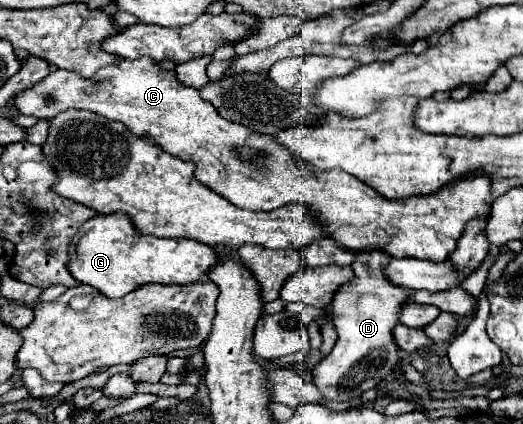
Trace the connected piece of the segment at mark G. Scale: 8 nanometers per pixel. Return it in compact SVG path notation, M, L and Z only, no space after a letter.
M122 212L114 214L96 214L90 218L84 226L80 226L80 232L74 236L72 252L70 252L70 272L72 276L82 282L90 284L96 290L100 290L108 298L120 298L128 292L132 292L136 286L158 282L158 284L194 284L200 282L200 278L216 264L216 250L208 244L188 240L188 238L156 238L156 236L144 236L138 234L132 218L124 216Z

